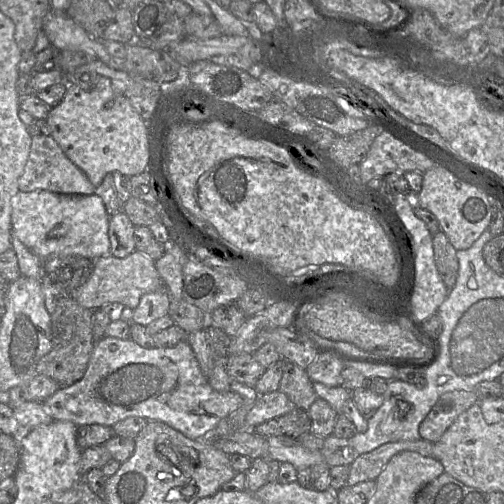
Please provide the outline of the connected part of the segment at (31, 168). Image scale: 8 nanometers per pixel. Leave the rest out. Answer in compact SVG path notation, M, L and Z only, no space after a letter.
M32 136L29 156L18 181L19 191L45 190L64 195L92 195L96 187L62 151L50 136Z

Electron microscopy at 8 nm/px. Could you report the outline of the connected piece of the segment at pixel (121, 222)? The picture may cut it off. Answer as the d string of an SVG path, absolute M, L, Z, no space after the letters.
M123 210L110 216L109 239L110 254L117 258L125 258L135 251L135 226Z

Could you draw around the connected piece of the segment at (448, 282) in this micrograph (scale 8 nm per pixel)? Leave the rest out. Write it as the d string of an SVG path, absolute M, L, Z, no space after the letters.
M442 230L433 236L432 242L435 264L449 294L458 277L457 250L452 246Z

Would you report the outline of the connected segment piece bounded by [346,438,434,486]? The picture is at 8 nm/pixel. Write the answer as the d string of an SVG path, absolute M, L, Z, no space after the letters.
M422 438L416 441L401 440L386 443L371 452L358 455L349 466L346 485L353 486L362 481L376 480L389 460L403 451L434 457L434 443Z

